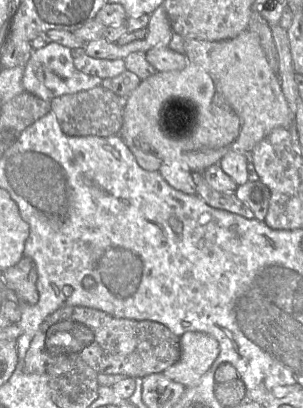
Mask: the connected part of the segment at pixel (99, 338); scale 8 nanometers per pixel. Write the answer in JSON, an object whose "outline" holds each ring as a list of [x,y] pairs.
{"outline":[[[66,306],[50,314],[41,324],[25,355],[24,372],[44,374],[56,363],[83,361],[98,374],[143,378],[162,373],[179,358],[180,337],[164,324],[116,318],[93,308]]]}

